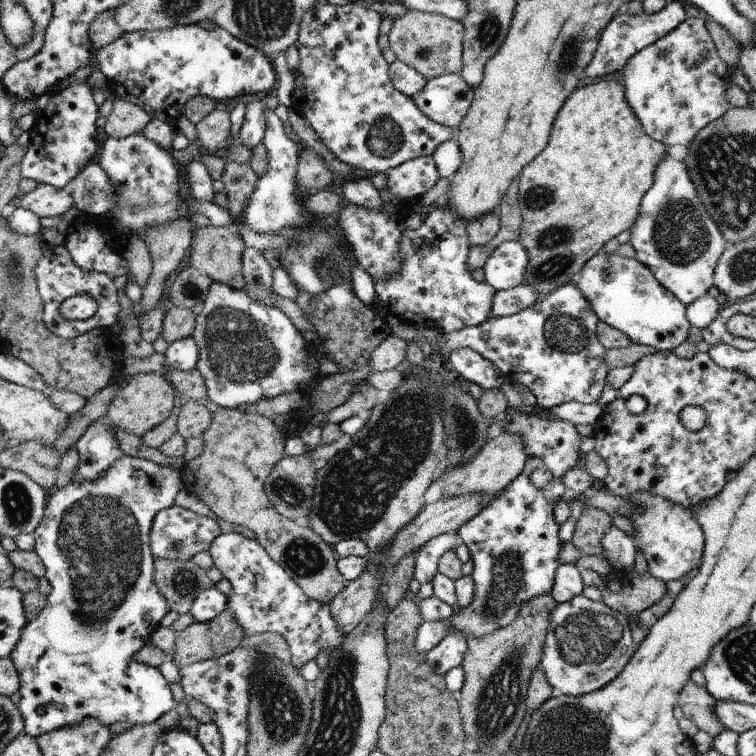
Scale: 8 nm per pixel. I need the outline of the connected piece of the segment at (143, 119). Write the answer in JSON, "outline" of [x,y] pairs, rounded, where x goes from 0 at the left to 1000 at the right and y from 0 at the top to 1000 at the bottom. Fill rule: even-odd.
{"outline":[[[151,130],[149,146],[138,167],[140,181],[163,184],[187,176],[201,159],[200,153],[176,135]]]}

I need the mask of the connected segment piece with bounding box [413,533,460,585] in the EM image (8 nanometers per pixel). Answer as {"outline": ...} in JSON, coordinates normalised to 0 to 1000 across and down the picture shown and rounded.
{"outline":[[[587,705],[565,714],[549,733],[548,765],[557,774],[569,771],[579,758],[579,742],[585,734],[606,720],[608,714],[604,705]]]}

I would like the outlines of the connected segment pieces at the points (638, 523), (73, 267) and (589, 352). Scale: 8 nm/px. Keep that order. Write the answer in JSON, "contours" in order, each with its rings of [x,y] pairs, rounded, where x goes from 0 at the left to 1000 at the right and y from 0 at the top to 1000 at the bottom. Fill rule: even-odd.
{"contours":[[[[844,649],[825,659],[837,665],[832,683],[840,708],[836,712],[854,739],[857,759],[882,771],[906,765],[910,757],[925,750],[933,709],[913,672],[857,649]]],[[[85,323],[61,327],[61,336],[46,356],[49,362],[49,376],[54,385],[54,392],[58,397],[58,425],[65,435],[83,448],[97,448],[106,446],[107,442],[124,438],[126,434],[144,435],[152,426],[156,425],[157,403],[156,376],[151,368],[144,366],[140,361],[130,358],[112,358],[106,354],[93,339]],[[102,389],[116,389],[127,397],[130,409],[124,417],[111,425],[94,425],[82,421],[77,407],[82,398],[93,392]]],[[[757,372],[716,393],[705,403],[677,418],[646,419],[634,430],[614,433],[594,440],[582,440],[579,466],[589,476],[597,466],[608,462],[631,466],[643,478],[653,481],[671,505],[688,505],[696,513],[701,513],[709,525],[710,541],[725,542],[731,537],[754,530],[765,530],[770,534],[790,533],[803,508],[802,499],[806,489],[810,488],[806,487],[800,475],[804,462],[792,451],[790,443],[791,425],[792,421],[782,402],[767,386],[762,372]]]]}

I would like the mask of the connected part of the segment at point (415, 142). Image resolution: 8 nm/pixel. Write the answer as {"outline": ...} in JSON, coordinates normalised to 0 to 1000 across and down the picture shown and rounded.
{"outline":[[[427,1],[414,12],[407,13],[403,24],[399,25],[397,50],[392,56],[393,65],[396,66],[397,86],[389,93],[389,132],[386,140],[389,146],[394,147],[415,171],[421,183],[431,192],[431,196],[452,214],[471,220],[471,222],[481,222],[487,228],[495,229],[512,229],[513,225],[524,222],[528,217],[549,210],[550,208],[560,208],[571,205],[577,194],[582,194],[586,188],[603,183],[604,171],[583,165],[569,159],[546,134],[545,128],[532,124],[525,116],[521,116],[515,99],[515,85],[505,74],[504,63],[500,56],[503,30],[505,21],[497,12],[483,9],[476,1],[463,1],[456,7],[443,7],[434,1]]]}

